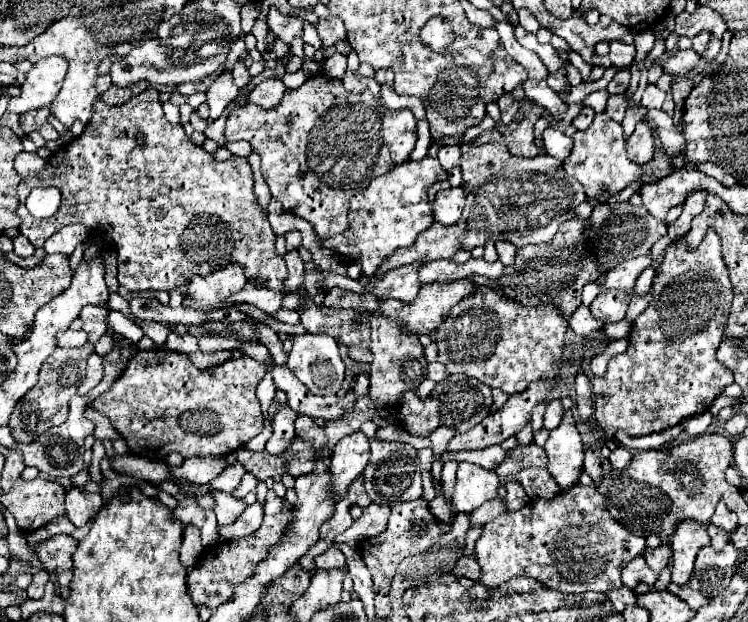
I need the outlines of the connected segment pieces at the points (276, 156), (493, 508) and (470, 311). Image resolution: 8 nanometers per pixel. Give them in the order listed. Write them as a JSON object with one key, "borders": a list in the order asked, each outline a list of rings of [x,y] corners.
{"borders":[[[[317,74],[305,80],[297,90],[285,90],[275,108],[261,108],[255,104],[239,106],[231,112],[225,124],[225,138],[247,140],[261,156],[261,172],[271,190],[271,196],[283,204],[283,212],[307,220],[321,240],[341,234],[349,228],[347,212],[349,200],[365,190],[369,182],[385,174],[395,164],[403,164],[417,140],[417,120],[409,110],[383,110],[369,94],[353,94],[343,88],[341,80]]],[[[493,498],[489,502],[485,502],[481,508],[477,508],[475,512],[471,512],[473,516],[473,524],[487,524],[489,520],[493,520],[493,516],[499,516],[501,512],[505,512],[505,500],[503,498]]],[[[477,286],[475,292],[463,298],[461,304],[455,304],[449,316],[437,326],[437,362],[441,362],[449,374],[465,374],[477,378],[489,388],[499,388],[511,396],[523,392],[529,382],[539,380],[541,376],[553,376],[553,372],[557,372],[567,328],[569,324],[565,322],[565,316],[553,304],[527,308],[521,302],[493,290],[491,286]]]]}

